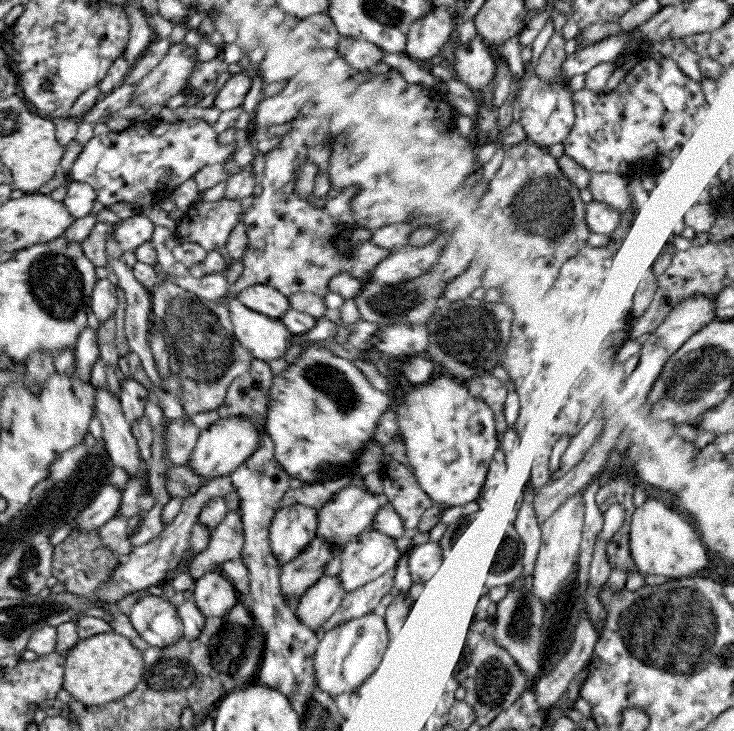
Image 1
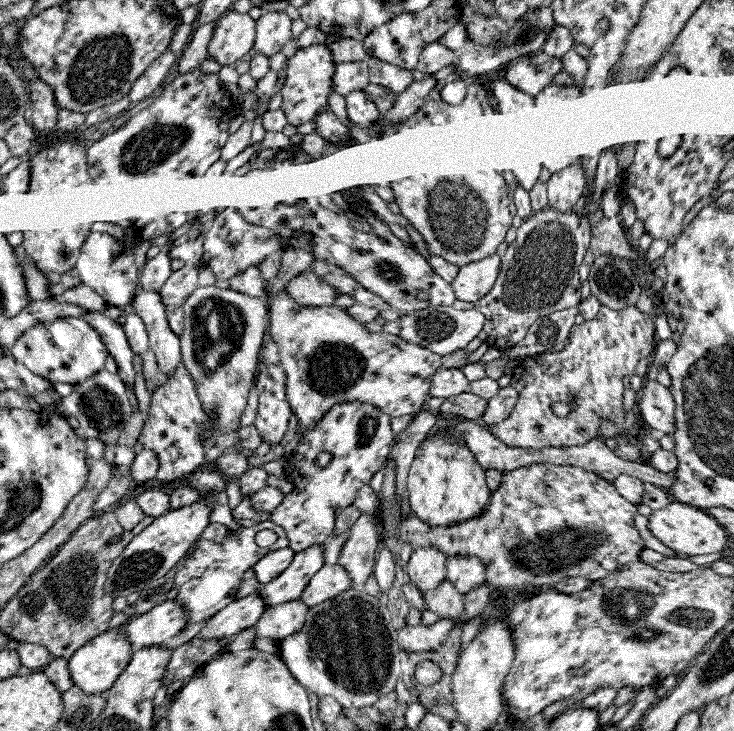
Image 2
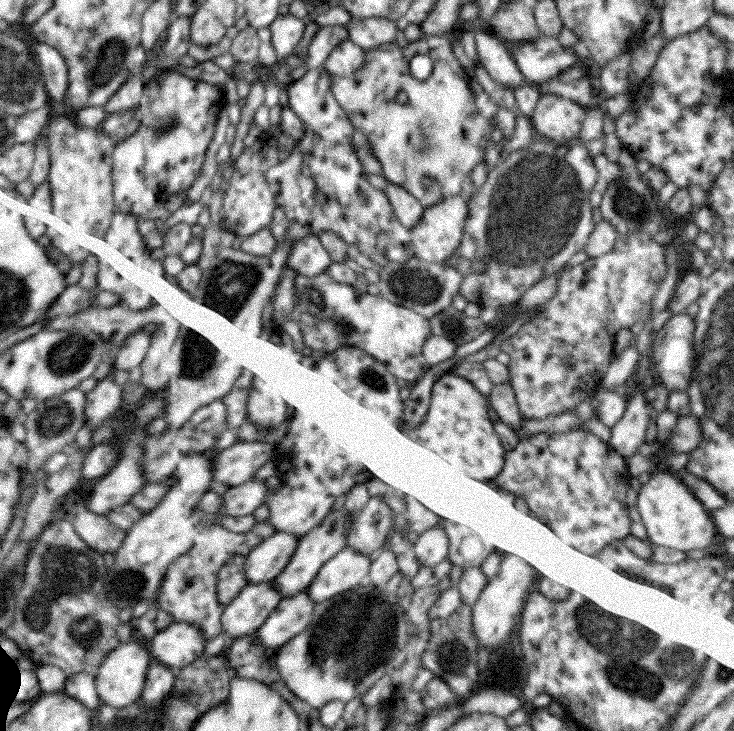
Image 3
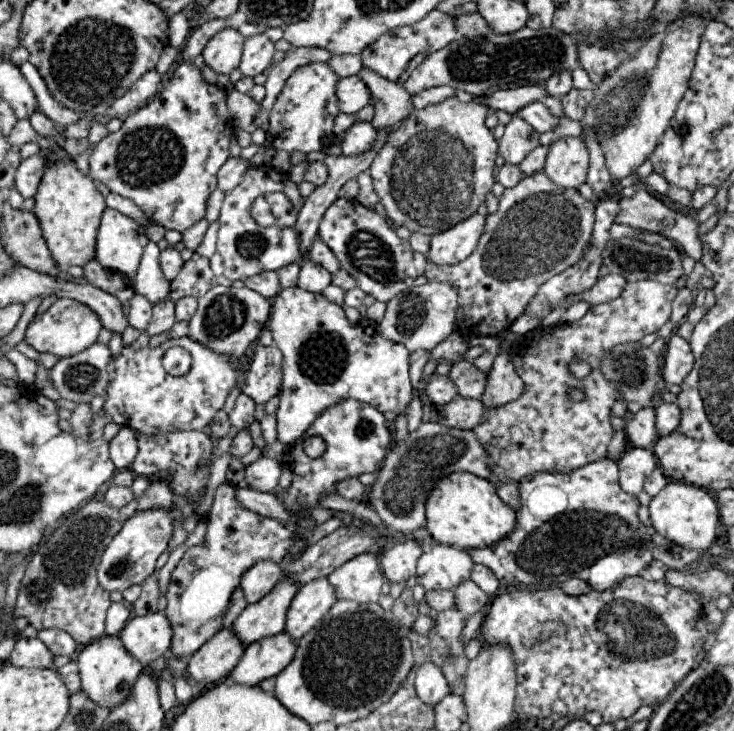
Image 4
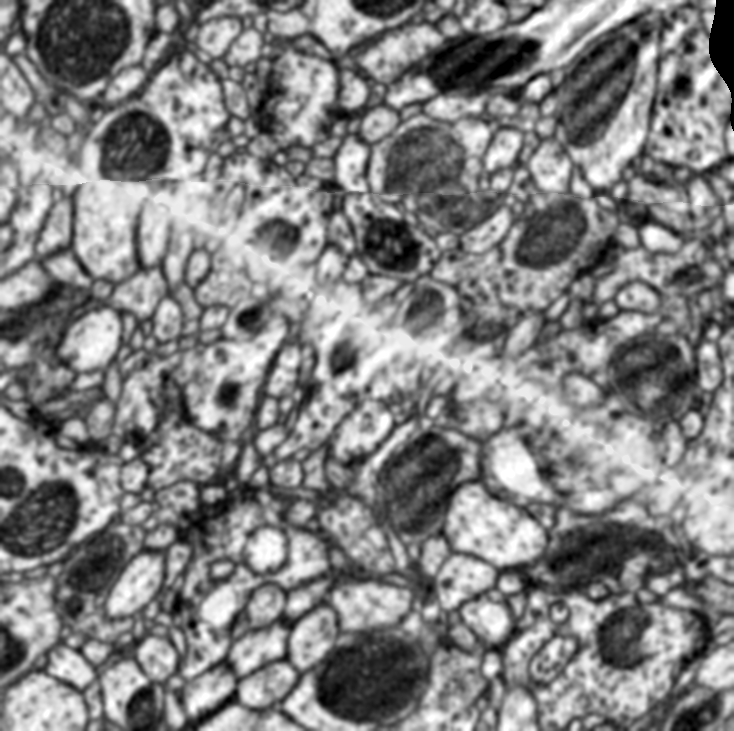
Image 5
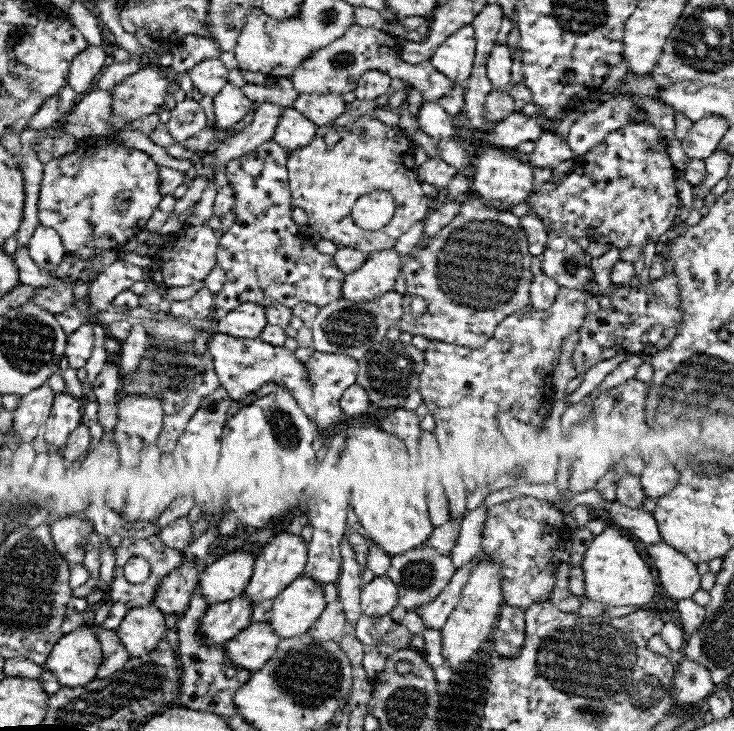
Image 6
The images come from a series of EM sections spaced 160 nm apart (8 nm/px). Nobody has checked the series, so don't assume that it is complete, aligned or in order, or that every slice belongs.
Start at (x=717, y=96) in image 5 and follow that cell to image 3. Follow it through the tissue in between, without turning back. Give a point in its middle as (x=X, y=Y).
(x=682, y=119)

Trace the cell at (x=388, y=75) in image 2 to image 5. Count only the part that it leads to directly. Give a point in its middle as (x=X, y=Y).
(x=379, y=122)

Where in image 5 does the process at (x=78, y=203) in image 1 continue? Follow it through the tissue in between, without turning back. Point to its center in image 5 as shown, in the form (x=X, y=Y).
(x=152, y=232)

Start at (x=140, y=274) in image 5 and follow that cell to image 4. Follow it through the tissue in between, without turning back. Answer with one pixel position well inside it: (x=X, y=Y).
(x=110, y=282)

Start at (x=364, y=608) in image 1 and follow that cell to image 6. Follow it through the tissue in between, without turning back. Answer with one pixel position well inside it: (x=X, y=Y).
(x=330, y=623)

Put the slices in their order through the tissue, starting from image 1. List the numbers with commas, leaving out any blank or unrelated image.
1, 6, 3, 2, 4, 5

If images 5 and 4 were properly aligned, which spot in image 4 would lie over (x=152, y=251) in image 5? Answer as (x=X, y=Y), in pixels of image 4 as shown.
(x=123, y=249)

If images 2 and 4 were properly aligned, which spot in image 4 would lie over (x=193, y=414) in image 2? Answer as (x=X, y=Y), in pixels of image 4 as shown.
(x=182, y=385)

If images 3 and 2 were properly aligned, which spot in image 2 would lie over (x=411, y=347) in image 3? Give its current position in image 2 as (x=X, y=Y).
(x=414, y=376)

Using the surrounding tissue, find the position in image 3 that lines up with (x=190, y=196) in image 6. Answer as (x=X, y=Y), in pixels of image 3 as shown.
(x=250, y=126)

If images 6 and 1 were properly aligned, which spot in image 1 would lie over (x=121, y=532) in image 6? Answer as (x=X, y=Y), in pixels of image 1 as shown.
(x=172, y=509)

